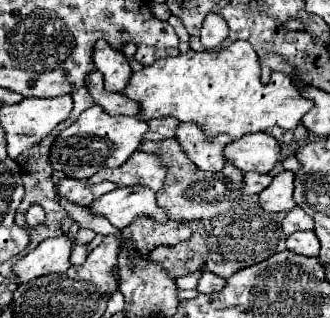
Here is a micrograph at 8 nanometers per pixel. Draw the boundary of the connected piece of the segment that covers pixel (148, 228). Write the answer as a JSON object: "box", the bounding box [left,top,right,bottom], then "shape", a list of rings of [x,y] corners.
{"box":[128,218,192,256],"shape":[[[134,218],[134,222],[128,226],[128,232],[134,246],[138,246],[136,250],[142,256],[148,256],[160,244],[172,246],[182,240],[188,240],[192,234],[188,224],[184,222],[168,220],[166,224],[162,224],[154,222],[154,218]]]}

